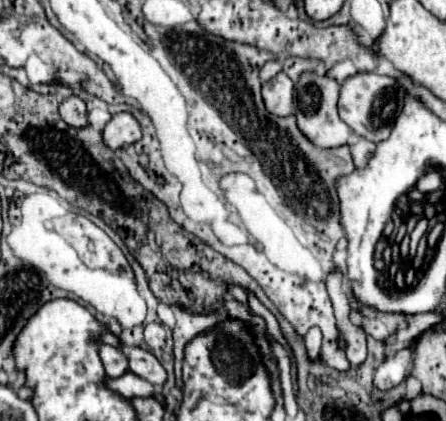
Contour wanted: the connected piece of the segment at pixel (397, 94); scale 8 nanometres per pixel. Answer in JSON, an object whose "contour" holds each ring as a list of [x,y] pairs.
{"contour":[[[375,71],[357,73],[343,81],[341,97],[339,97],[339,117],[361,137],[379,143],[391,135],[393,123],[403,109],[403,99],[407,91],[405,87],[389,75],[379,75]]]}

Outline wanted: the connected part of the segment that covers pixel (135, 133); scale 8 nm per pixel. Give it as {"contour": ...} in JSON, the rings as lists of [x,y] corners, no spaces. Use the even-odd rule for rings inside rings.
{"contour":[[[115,113],[103,129],[103,141],[113,151],[139,139],[141,139],[141,127],[131,113]]]}

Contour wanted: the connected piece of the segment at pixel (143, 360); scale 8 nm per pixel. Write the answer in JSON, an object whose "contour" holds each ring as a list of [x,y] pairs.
{"contour":[[[133,347],[127,357],[129,357],[129,369],[135,375],[147,379],[153,385],[163,385],[167,381],[167,371],[163,369],[163,365],[157,361],[157,357],[151,351]]]}

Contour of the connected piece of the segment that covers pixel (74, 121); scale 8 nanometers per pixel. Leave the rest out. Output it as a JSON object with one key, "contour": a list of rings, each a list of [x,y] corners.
{"contour":[[[69,97],[61,103],[59,107],[59,115],[61,119],[71,125],[71,127],[87,127],[87,109],[85,109],[85,103],[79,99],[79,97]]]}

